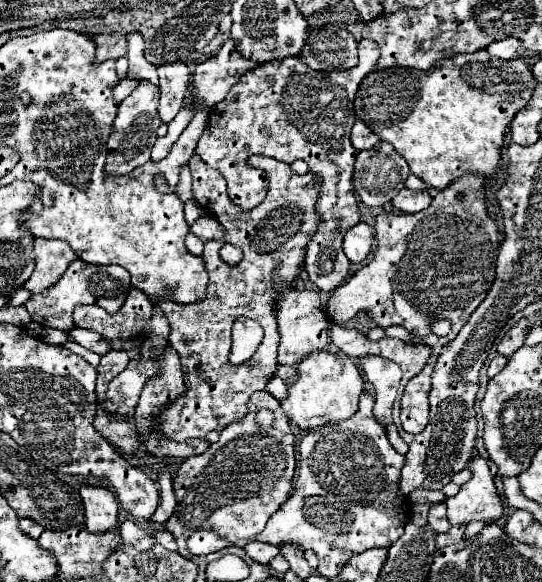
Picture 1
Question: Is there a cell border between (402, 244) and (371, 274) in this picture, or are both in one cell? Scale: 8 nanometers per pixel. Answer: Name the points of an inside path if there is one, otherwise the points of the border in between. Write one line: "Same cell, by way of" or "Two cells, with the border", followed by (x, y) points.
Same cell, by way of (389, 256)

